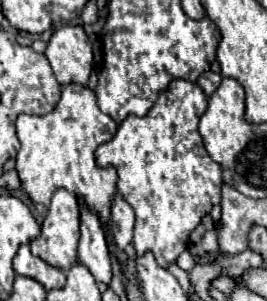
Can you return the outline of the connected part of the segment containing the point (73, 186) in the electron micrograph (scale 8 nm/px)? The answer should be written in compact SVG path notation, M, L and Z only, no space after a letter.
M74 83L62 87L62 99L52 113L42 117L18 115L16 131L22 147L16 155L16 171L22 181L22 189L28 193L32 203L48 207L52 193L64 187L70 193L80 195L80 201L98 215L104 235L108 235L110 209L112 199L116 197L118 177L112 167L96 167L94 151L100 143L104 143L104 139L112 139L112 131L116 131L116 127L118 125L114 119L100 111L94 91Z

